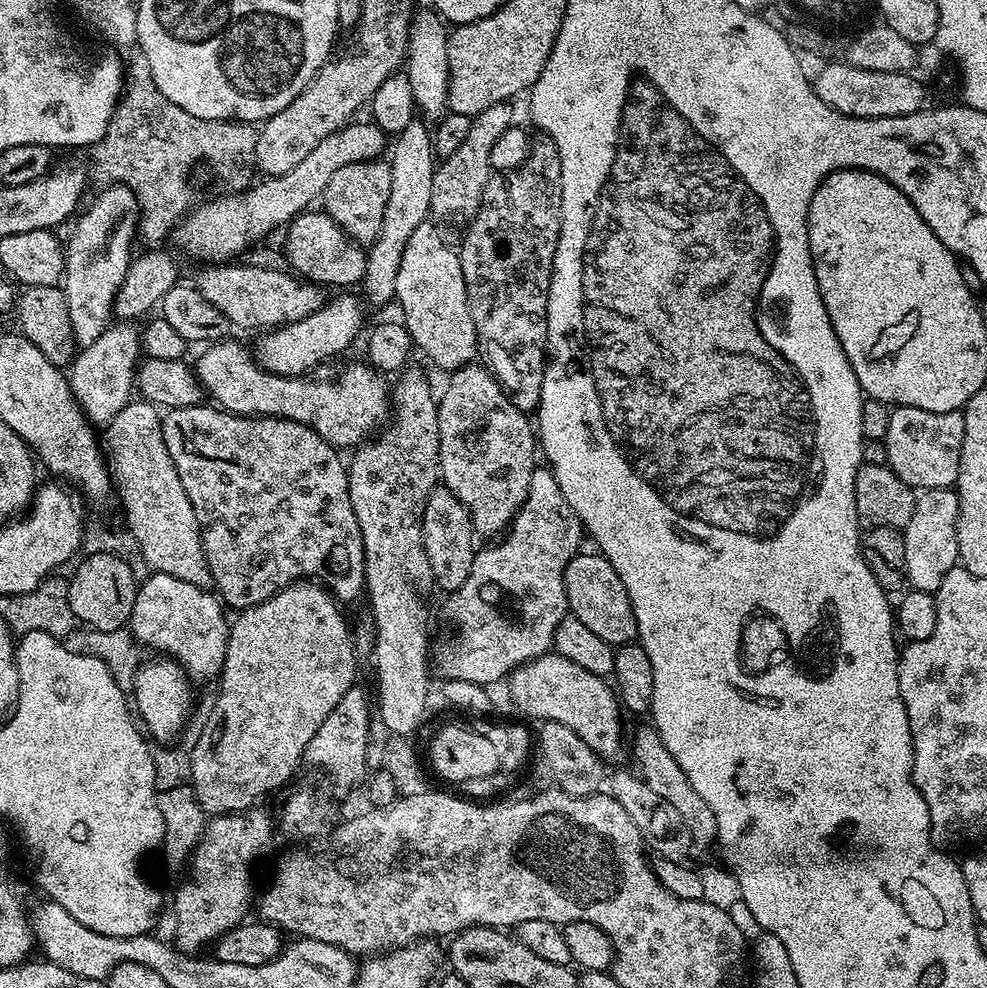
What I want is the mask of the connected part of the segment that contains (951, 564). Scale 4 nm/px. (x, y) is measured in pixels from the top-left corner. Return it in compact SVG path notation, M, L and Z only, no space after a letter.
M955 487L925 488L917 495L914 515L903 528L906 542L906 580L917 592L935 593L942 578L957 567L958 554L958 494Z

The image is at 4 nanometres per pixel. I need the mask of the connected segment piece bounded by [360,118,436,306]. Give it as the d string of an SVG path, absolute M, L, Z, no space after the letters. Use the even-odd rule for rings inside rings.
M414 118L408 126L395 135L394 146L390 148L388 163L391 166L389 201L386 202L382 218L382 230L372 241L366 252L366 274L360 283L371 306L384 306L396 297L398 267L401 265L402 253L410 235L430 216L431 183L435 172L436 155L432 150L431 131L427 123Z

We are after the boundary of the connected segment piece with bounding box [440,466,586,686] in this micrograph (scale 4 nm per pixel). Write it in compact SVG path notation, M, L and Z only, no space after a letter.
M536 467L524 504L516 511L502 538L489 543L492 544L489 548L481 547L477 551L470 578L466 578L466 582L447 597L444 608L456 627L456 644L450 645L440 656L441 677L493 686L500 679L501 683L518 665L553 651L558 626L569 615L564 571L581 551L583 540L586 540L584 526L578 514L574 514L570 502L566 502L566 494L562 494L558 486L558 478L554 478L551 468Z

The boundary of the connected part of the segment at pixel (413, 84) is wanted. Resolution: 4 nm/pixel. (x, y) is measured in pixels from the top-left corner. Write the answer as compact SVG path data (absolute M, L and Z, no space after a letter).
M417 11L412 17L412 25L408 28L406 71L410 78L410 87L414 90L417 113L425 121L439 122L450 111L448 106L448 86L450 83L448 37L450 28L435 11L427 11Z

